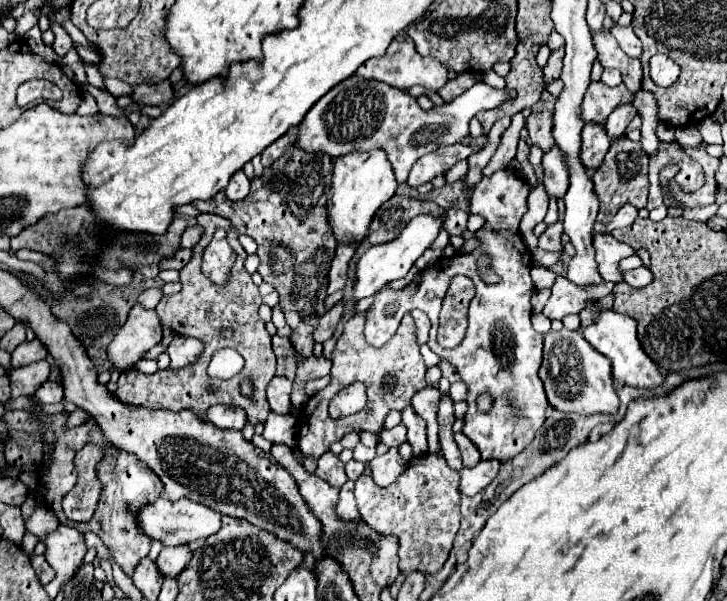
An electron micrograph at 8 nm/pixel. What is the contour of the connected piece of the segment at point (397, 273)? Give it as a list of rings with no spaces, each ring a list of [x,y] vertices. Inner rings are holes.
[[[423,214],[423,216],[413,218],[395,240],[391,240],[387,244],[381,244],[381,246],[371,246],[357,262],[355,284],[353,284],[353,302],[359,302],[367,296],[377,294],[383,286],[387,286],[393,280],[405,278],[405,274],[415,264],[415,260],[425,252],[425,248],[429,248],[433,244],[441,226],[443,226],[443,218],[433,218],[433,216]]]

